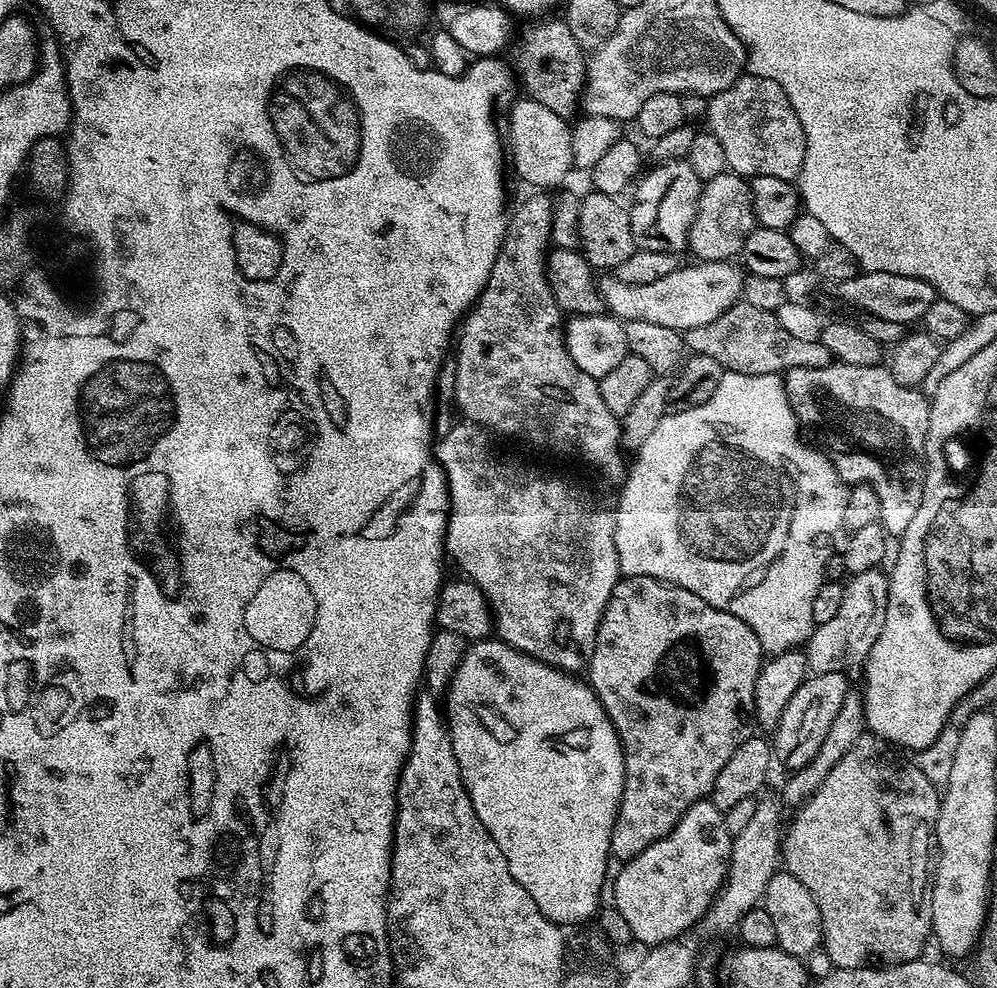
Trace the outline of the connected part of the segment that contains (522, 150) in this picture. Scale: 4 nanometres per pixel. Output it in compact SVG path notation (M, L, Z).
M521 98L512 108L512 113L508 116L508 132L506 128L506 140L512 143L510 148L510 164L516 167L516 172L528 184L533 184L536 190L559 189L564 179L568 176L568 171L573 171L572 163L572 130L569 121L564 120L554 110L546 110L542 102L534 102L527 98Z

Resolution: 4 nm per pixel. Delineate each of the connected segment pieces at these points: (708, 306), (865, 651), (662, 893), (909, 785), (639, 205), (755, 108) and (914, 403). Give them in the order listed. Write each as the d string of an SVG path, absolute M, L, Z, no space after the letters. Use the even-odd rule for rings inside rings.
M727 260L691 263L685 263L676 268L674 274L666 274L666 278L658 278L658 282L650 282L646 286L627 284L614 274L605 275L608 277L605 280L603 277L598 284L605 309L621 322L654 322L658 326L670 326L681 334L687 333L689 328L714 322L718 314L722 314L741 299L745 273L739 265L736 267L735 263Z
M880 568L866 570L862 574L852 576L844 584L842 606L834 618L815 625L812 635L806 641L808 668L817 672L843 672L848 668L859 669L867 660L874 642L878 642L878 634L882 634L882 626L886 622L886 602L888 601L888 576Z
M705 798L698 801L676 823L674 830L666 834L654 846L646 846L642 854L638 854L633 860L627 861L624 868L611 881L612 900L618 913L626 918L632 931L632 940L643 946L655 946L664 944L668 940L678 940L689 930L695 929L704 913L712 906L716 893L724 885L724 879L728 873L728 863L732 853L733 833L728 832L725 813L718 810L718 806L712 804L711 799Z
M865 734L850 746L850 750L838 761L838 766L826 774L822 786L814 790L812 797L795 809L796 817L791 817L786 831L782 836L782 864L783 867L810 894L814 894L814 902L818 902L818 910L822 914L822 952L828 955L832 968L871 968L873 966L887 966L889 964L905 964L911 960L919 960L925 955L924 947L930 944L932 936L932 889L930 887L930 849L934 844L934 829L936 819L940 813L941 793L930 784L928 778L919 766L911 759L903 760L901 753L881 736Z
M671 160L645 171L635 185L636 197L630 203L632 229L637 249L683 253L688 246L690 226L694 222L696 202L700 199L702 181L687 160Z
M751 74L740 76L726 90L708 101L707 127L718 138L722 151L726 153L728 168L737 176L751 178L782 178L795 181L802 170L802 162L806 158L806 134L802 130L802 122L798 122L798 114L794 114L794 106L782 94L782 86L770 78L758 78Z
M833 362L817 368L795 368L783 373L782 383L797 424L807 435L809 432L816 436L815 443L827 463L835 466L845 485L871 488L880 507L879 523L883 524L889 537L903 536L906 526L914 522L918 506L922 506L926 471L924 451L930 426L929 397L919 387L907 388L899 384L894 374L880 364L850 366Z

